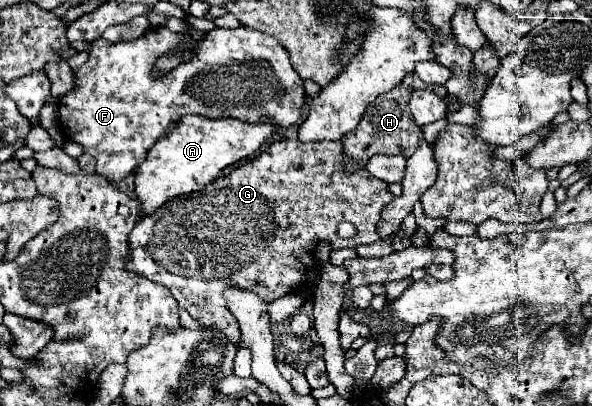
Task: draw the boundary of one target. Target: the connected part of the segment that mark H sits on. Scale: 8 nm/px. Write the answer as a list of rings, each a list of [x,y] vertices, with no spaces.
[[[399,84],[397,88],[381,94],[375,102],[371,102],[365,108],[365,114],[359,122],[359,126],[351,132],[345,134],[341,138],[343,144],[343,158],[345,158],[345,166],[349,172],[357,172],[361,168],[367,166],[369,158],[375,154],[387,154],[387,156],[413,156],[413,152],[417,150],[417,146],[423,140],[423,132],[421,128],[417,128],[417,124],[413,124],[413,116],[409,110],[409,88],[405,84]]]

